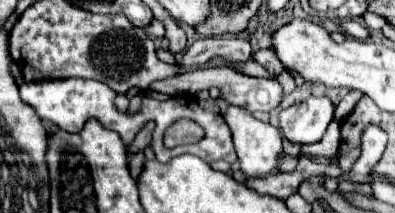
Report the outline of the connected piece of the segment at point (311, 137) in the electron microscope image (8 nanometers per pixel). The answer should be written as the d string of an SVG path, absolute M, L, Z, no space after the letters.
M310 97L280 113L280 127L292 143L316 143L334 119L334 105L328 97Z

